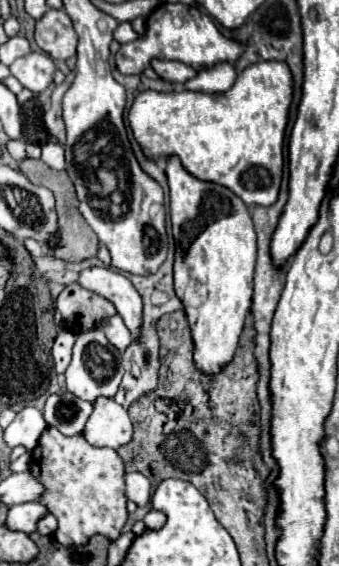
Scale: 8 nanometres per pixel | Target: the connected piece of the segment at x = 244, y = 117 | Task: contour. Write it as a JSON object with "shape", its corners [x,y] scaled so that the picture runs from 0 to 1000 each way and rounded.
{"shape":[[[767,108],[708,125],[690,150],[661,164],[419,161],[378,196],[378,217],[431,281],[472,284],[519,274],[537,284],[537,295],[578,316],[673,330],[726,362],[802,362],[832,320],[832,256],[855,182],[861,129],[850,115],[826,108]]]}

